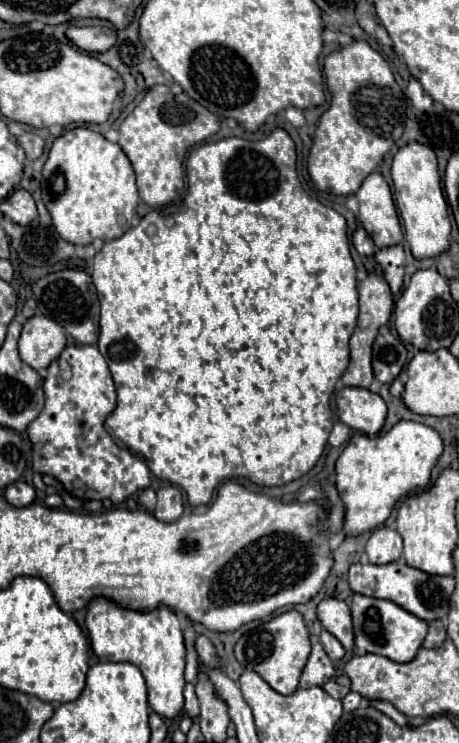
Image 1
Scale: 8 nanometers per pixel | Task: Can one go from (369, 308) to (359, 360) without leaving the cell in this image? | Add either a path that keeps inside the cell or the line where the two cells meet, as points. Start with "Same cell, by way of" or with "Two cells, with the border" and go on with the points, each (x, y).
Same cell, by way of (376, 317)

